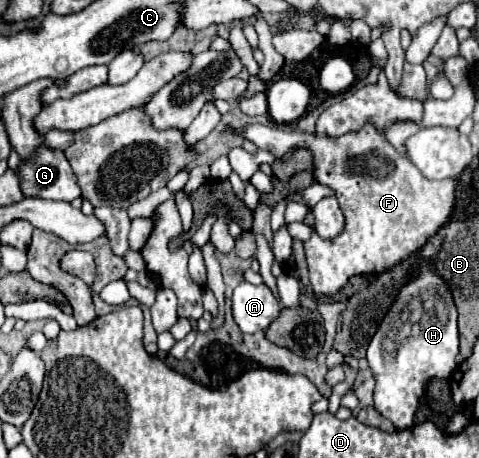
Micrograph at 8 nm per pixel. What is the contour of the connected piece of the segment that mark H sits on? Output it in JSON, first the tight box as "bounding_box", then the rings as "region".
{"bounding_box":[367,236,459,430],"region":[[[433,236],[423,254],[415,262],[413,280],[401,288],[391,310],[379,324],[367,348],[367,362],[375,378],[375,410],[391,420],[397,430],[407,430],[415,422],[419,398],[431,378],[449,378],[457,368],[455,356],[459,354],[457,334],[457,308],[445,282],[435,274],[429,258],[441,248],[441,236]]]}

